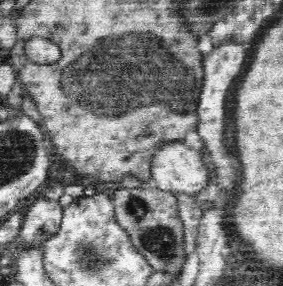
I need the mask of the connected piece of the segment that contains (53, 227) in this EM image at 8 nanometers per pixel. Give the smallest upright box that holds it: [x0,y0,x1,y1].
[19,197,63,243]

